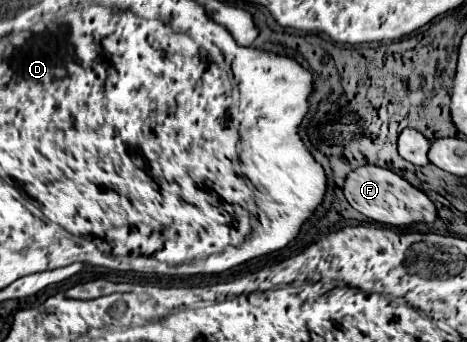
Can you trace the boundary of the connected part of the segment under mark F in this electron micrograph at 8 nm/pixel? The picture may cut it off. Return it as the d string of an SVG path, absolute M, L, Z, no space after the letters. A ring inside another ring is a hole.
M362 165L346 175L342 191L344 191L346 201L356 211L384 225L410 225L410 223L420 223L420 221L432 223L436 219L434 203L422 191L414 189L408 181L392 173L390 169L382 169L376 165Z

